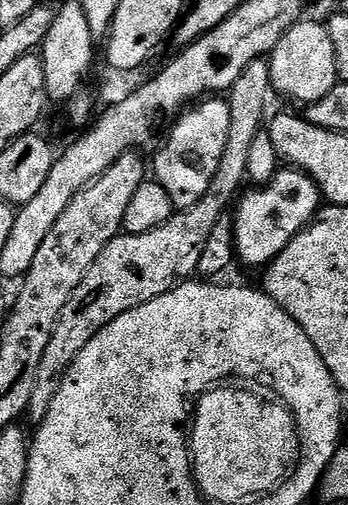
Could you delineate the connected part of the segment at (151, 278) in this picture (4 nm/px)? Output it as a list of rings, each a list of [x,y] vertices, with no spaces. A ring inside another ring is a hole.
[[[268,58],[253,59],[252,62],[246,64],[245,71],[238,76],[238,80],[234,80],[231,90],[227,91],[226,101],[230,108],[230,132],[226,140],[226,152],[222,152],[222,164],[218,164],[218,172],[214,172],[214,180],[210,180],[210,188],[206,192],[206,196],[202,196],[202,200],[198,200],[192,206],[173,213],[171,220],[150,232],[117,235],[114,240],[108,242],[107,248],[98,256],[98,260],[94,260],[94,264],[88,269],[82,280],[82,284],[78,284],[78,288],[74,288],[74,296],[70,296],[66,308],[62,308],[62,316],[58,316],[54,336],[50,340],[50,344],[46,344],[46,352],[38,364],[34,392],[30,392],[30,404],[26,411],[27,417],[33,418],[33,423],[40,423],[46,416],[46,412],[62,384],[64,373],[70,369],[78,352],[82,352],[82,348],[86,348],[86,344],[90,344],[90,340],[97,332],[106,328],[106,324],[110,324],[118,316],[122,316],[122,312],[130,312],[134,308],[170,292],[175,286],[191,279],[197,273],[198,260],[202,260],[202,248],[206,248],[206,240],[210,240],[210,232],[214,232],[218,220],[225,217],[227,210],[224,209],[228,205],[229,209],[233,205],[234,199],[241,193],[240,185],[245,185],[248,177],[246,160],[250,153],[250,143],[262,129],[262,123],[265,121],[264,109],[268,106],[268,94],[272,93]]]

